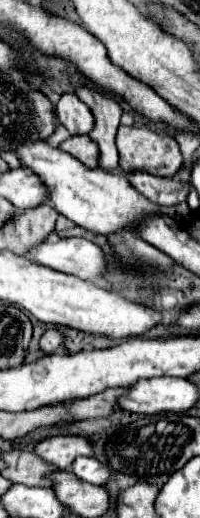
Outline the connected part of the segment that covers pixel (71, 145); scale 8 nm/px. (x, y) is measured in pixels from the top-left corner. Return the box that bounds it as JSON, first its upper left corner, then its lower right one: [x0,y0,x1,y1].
[59,135,99,169]

